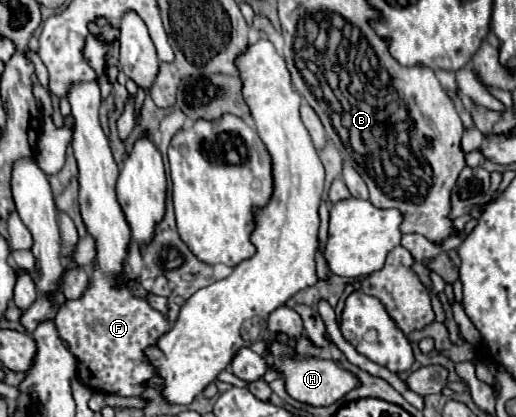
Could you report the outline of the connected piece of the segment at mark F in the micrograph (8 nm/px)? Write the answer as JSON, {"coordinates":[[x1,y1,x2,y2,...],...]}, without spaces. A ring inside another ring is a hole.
{"coordinates":[[95,81,91,83,77,83,69,91,69,103,75,117,75,129,73,129,73,153,79,165,79,209,83,223,87,227,87,233,95,239,95,261,93,261,93,273,89,279,87,291,73,301,65,301,61,309,55,315,55,325,59,331,59,337,67,343,69,351,77,359,77,377,79,381,89,387,91,391,111,393,111,395,123,395,123,397,137,397,145,391,145,383,155,377,155,367,145,357,145,349,155,345,161,335,165,335,171,325,165,315,155,311,147,303,147,291,143,285,135,279,125,281,123,279,123,263,129,257,129,243,131,243,131,229,127,227,127,219,123,215,123,209,115,197,115,181,119,177,117,163,113,159,107,135,103,133,97,117,97,109,101,105,101,93,99,85]]}

